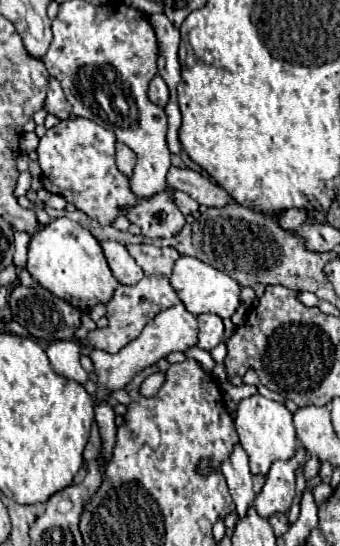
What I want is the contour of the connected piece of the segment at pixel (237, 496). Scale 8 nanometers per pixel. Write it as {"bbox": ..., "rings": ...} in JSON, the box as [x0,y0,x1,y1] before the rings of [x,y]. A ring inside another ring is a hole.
{"bbox":[220,445,254,517],"rings":[[[234,445],[230,457],[222,463],[220,471],[224,473],[228,487],[230,487],[230,495],[234,499],[238,517],[244,517],[246,509],[252,505],[254,501],[254,491],[252,491],[252,473],[248,467],[248,455],[244,453],[242,445]]]}

